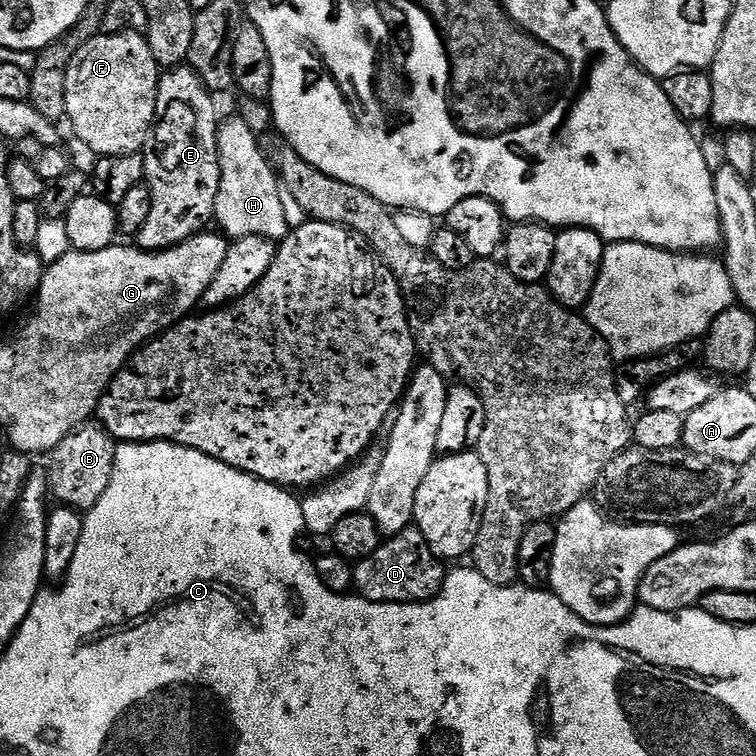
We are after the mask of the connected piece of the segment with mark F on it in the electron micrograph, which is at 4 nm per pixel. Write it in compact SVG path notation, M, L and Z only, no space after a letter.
M101 34L82 45L66 70L66 120L72 123L75 139L81 140L97 157L139 153L147 145L154 126L130 124L130 112L122 112L122 46L146 46L147 35L118 38Z

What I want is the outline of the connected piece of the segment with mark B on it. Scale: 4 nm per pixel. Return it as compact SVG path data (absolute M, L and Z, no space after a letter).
M99 422L81 424L74 429L50 453L52 461L46 467L46 475L51 495L57 496L61 505L74 508L81 514L87 513L98 502L98 498L106 494L106 486L110 486L117 447L118 441Z

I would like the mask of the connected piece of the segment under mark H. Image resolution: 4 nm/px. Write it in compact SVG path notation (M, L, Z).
M232 114L225 124L223 121L217 127L216 137L220 155L220 185L218 186L214 220L217 225L220 223L219 231L232 240L251 236L270 238L277 242L283 240L290 231L290 223L288 224L288 212L284 209L284 200L280 197L282 184L278 179L278 172L273 161L269 157L268 160L264 157L267 155L265 149L260 147L260 137L254 134L254 130L250 130L250 126L246 126L246 122L242 122L242 118L238 114Z

